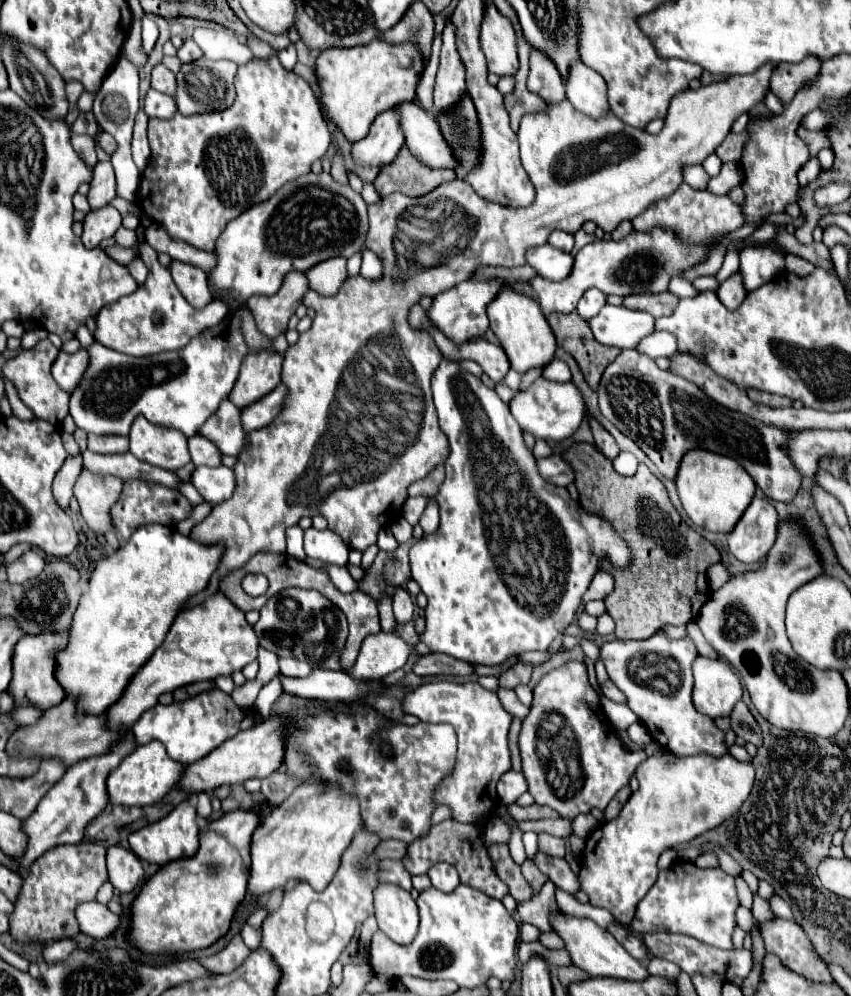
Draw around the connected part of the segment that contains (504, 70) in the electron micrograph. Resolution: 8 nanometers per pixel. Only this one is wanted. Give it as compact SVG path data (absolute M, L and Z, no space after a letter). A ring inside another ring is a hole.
M495 5L485 9L479 35L481 49L487 59L487 69L495 75L515 75L519 71L517 35L513 23L503 17Z

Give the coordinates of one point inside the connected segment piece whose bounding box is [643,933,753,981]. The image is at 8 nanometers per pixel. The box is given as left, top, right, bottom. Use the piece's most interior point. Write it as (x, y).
(692, 956)

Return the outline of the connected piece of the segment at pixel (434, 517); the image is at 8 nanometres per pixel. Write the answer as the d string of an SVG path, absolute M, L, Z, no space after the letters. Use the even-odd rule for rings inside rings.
M431 501L425 509L425 513L421 515L421 521L419 525L423 527L423 531L429 535L429 533L435 533L437 527L439 527L439 511L437 511L437 505Z

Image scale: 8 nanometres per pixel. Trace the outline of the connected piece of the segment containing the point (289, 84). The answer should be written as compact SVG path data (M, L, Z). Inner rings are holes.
M269 57L269 59L251 59L245 65L239 65L239 71L235 75L235 89L237 89L237 97L235 103L219 113L203 113L203 115L189 115L183 117L181 113L177 113L173 119L149 119L149 147L151 147L151 157L149 163L145 167L145 171L141 173L141 183L135 195L135 203L139 207L139 211L143 213L143 217L149 217L153 223L161 225L171 239L181 239L185 243L191 243L199 249L205 251L213 251L215 249L215 241L221 235L221 231L225 229L225 223L235 219L237 215L241 215L243 211L251 209L257 203L267 201L277 189L281 189L287 181L293 181L295 177L307 175L311 171L311 165L315 161L319 161L325 153L327 153L327 145L331 141L331 133L327 131L327 123L321 117L321 109L319 109L319 101L317 97L313 97L313 89L309 87L309 83L305 83L299 75L295 75L293 71L283 69L283 65L279 63L277 57Z

